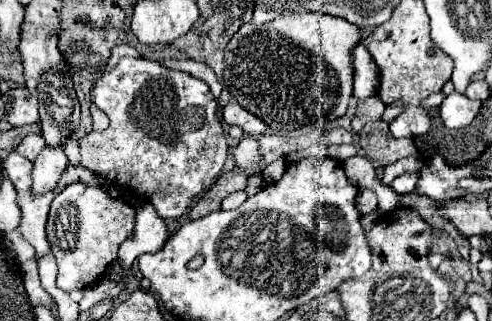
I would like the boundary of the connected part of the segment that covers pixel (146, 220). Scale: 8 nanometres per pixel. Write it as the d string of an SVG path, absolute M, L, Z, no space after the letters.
M145 202L133 208L135 208L135 230L133 230L135 236L119 246L119 260L123 262L125 270L131 270L133 262L141 254L157 252L167 240L167 226L161 218L157 218L153 206Z

